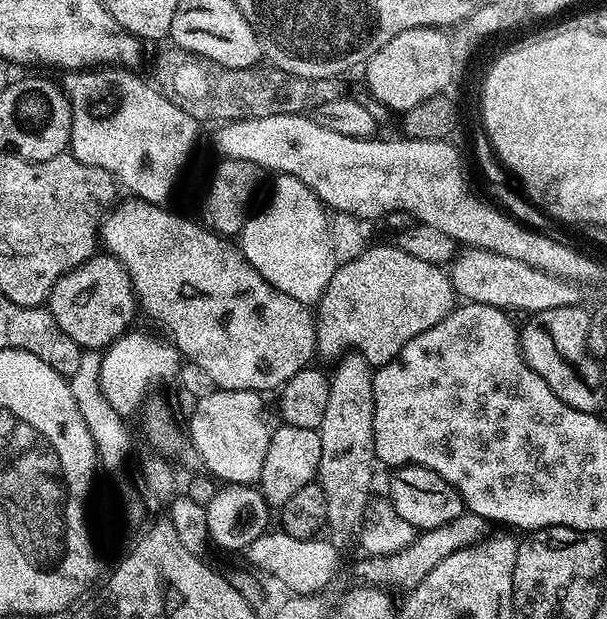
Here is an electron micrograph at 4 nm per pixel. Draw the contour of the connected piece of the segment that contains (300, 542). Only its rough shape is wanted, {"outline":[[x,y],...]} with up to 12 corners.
{"outline":[[268,530],[245,557],[292,595],[320,593],[337,568],[325,538]]}

